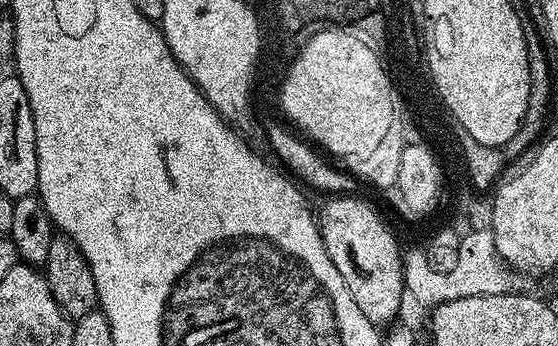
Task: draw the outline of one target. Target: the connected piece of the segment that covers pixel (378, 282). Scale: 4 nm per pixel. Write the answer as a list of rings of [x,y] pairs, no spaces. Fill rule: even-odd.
[[[339,194],[318,213],[319,233],[323,236],[323,245],[341,278],[345,278],[345,286],[349,286],[349,294],[353,294],[353,302],[357,302],[357,310],[369,318],[376,326],[390,325],[396,319],[399,307],[403,304],[405,289],[403,287],[403,257],[401,247],[395,241],[393,233],[387,229],[387,224],[363,200],[355,200],[354,195]]]

